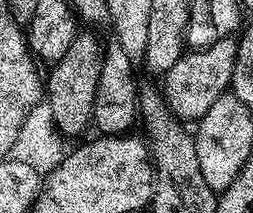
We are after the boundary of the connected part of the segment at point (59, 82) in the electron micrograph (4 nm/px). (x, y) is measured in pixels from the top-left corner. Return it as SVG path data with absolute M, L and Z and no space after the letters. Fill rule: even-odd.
M81 31L70 42L66 54L56 64L51 65L49 76L46 76L46 97L53 111L53 122L61 137L80 136L92 124L94 110L94 96L98 94L98 74L102 74L101 41L91 36L91 31Z

